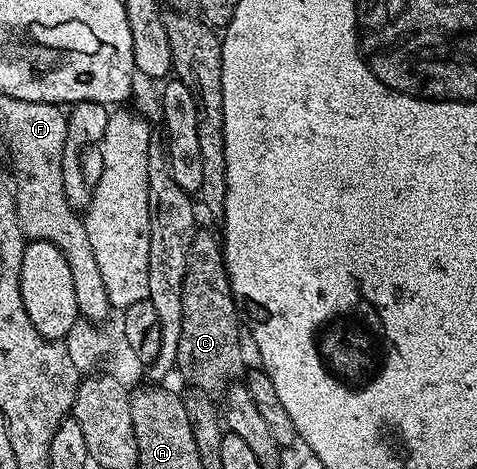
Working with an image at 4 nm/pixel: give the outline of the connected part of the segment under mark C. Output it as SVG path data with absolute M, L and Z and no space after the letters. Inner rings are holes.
M199 227L188 250L188 266L184 274L184 322L180 322L180 346L178 347L177 371L187 380L191 389L209 394L221 393L228 382L239 379L242 372L242 340L238 337L240 309L230 294L230 279L226 265L222 263L222 246L217 235Z

